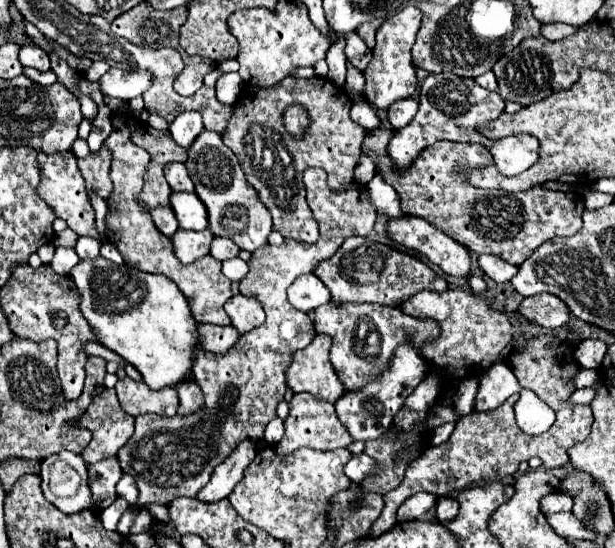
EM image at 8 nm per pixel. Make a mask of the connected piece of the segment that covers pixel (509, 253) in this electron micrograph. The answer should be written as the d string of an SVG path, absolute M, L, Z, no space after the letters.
M387 128L367 130L363 140L363 152L375 162L375 168L381 172L383 180L397 190L401 210L411 216L421 216L435 226L447 230L447 234L457 238L477 256L495 254L509 264L521 266L543 242L557 236L571 236L581 228L581 214L585 208L581 194L571 196L567 192L549 190L543 184L513 194L469 186L455 169L491 165L493 157L489 148L483 144L439 140L433 146L425 148L409 168L399 170L387 152L393 136L395 130Z

